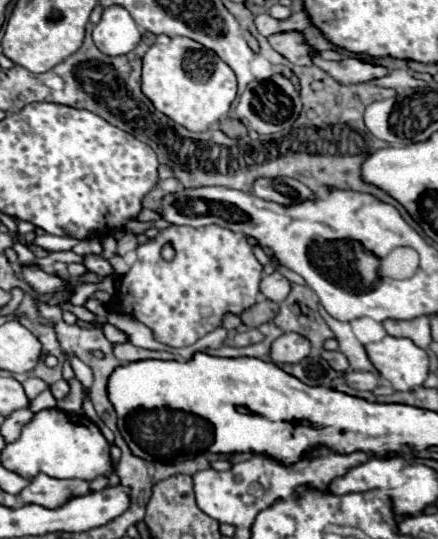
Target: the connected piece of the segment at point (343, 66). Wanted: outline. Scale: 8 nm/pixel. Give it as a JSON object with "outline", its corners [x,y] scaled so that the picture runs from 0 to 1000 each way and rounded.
{"outline":[[[717,98],[717,121],[735,126],[744,137],[753,137],[767,152],[799,160],[799,156],[831,156],[858,145],[877,145],[890,137],[881,122],[849,119],[817,104],[795,104],[772,113],[740,111],[726,98]]]}

